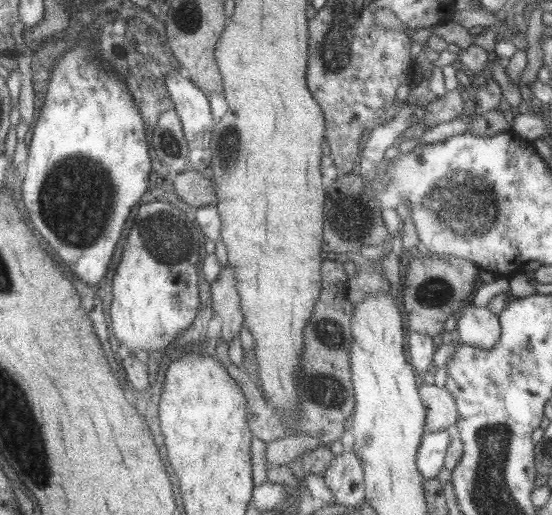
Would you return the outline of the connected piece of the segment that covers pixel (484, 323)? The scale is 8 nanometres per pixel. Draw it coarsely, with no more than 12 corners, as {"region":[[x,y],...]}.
{"region":[[464,301],[457,342],[490,349],[500,335],[488,308]]}

